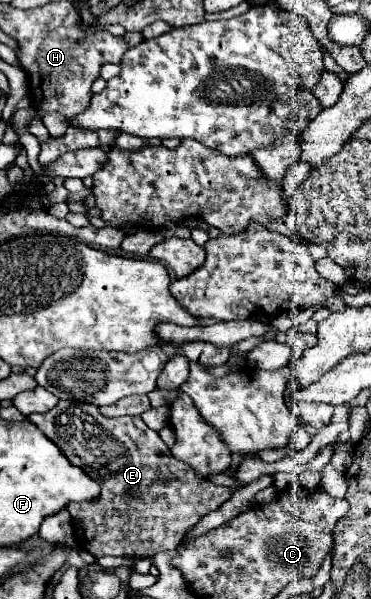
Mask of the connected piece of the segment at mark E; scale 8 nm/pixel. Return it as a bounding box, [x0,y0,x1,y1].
[30,400,234,558]

